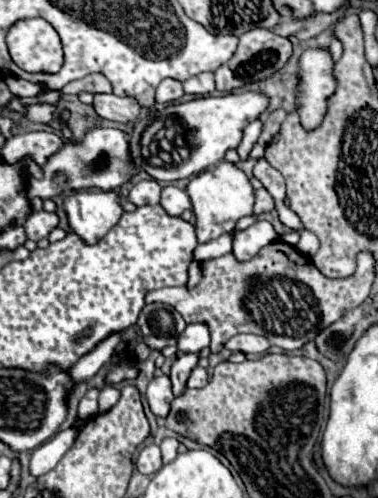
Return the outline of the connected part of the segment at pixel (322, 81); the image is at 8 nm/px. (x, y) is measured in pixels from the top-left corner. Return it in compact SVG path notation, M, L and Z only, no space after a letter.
M306 50L300 58L300 78L296 86L296 106L300 124L306 130L316 128L326 112L326 100L334 92L332 58L328 50Z

